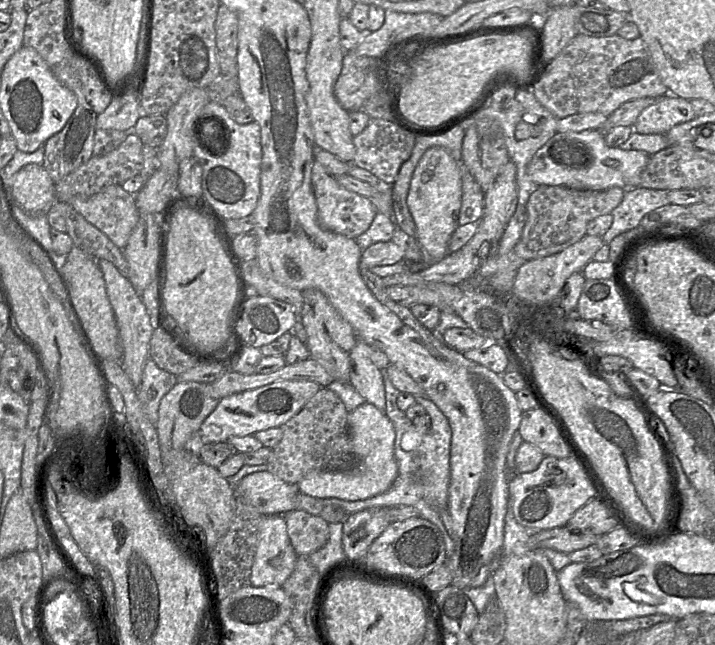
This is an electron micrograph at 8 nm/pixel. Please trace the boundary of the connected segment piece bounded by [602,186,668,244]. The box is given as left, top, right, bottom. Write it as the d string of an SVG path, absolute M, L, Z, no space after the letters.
M640 186L625 189L623 200L610 213L613 216L613 223L602 236L604 244L609 244L623 232L637 228L647 213L666 204L666 191Z

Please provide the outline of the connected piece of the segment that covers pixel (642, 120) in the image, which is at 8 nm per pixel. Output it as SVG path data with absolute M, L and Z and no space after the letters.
M665 93L640 113L632 126L635 132L665 135L674 126L696 117L688 100L670 93Z

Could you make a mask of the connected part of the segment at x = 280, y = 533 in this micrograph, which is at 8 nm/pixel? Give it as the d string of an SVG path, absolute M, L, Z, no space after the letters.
M264 515L251 568L250 586L281 588L294 571L297 554L283 516Z

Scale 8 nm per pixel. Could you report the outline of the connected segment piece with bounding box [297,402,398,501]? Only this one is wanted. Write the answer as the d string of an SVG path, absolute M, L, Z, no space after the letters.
M368 402L349 412L348 429L350 444L357 460L348 457L338 465L350 464L348 469L312 470L297 483L300 493L314 498L339 498L346 501L365 500L386 492L398 476L397 462L394 456L395 429L385 413Z

